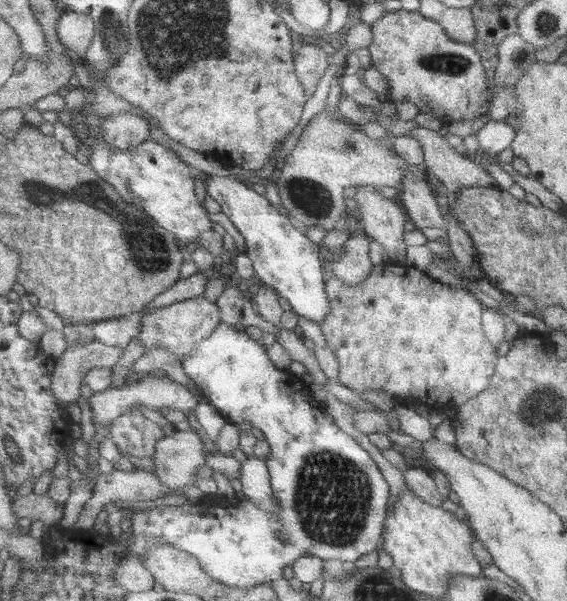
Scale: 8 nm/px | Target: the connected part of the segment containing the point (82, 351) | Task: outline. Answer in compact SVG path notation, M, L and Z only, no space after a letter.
M99 340L90 346L70 347L55 368L54 385L60 405L77 402L82 397L82 382L96 367L112 368L126 357L126 349L112 347Z

